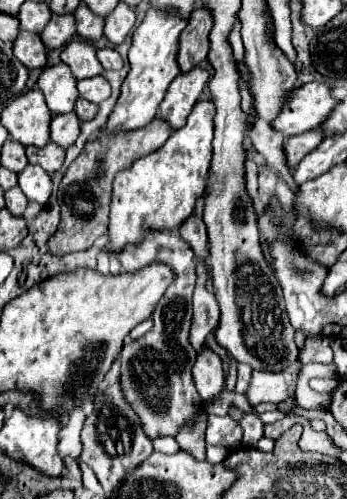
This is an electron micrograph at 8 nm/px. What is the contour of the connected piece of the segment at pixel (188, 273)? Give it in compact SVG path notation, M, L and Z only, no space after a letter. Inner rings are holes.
M177 230L171 232L149 232L141 246L127 246L119 254L123 270L137 272L149 264L163 262L171 266L175 280L155 306L153 328L139 340L125 344L121 350L121 386L127 404L135 408L143 422L143 432L155 440L159 436L175 436L181 426L193 424L195 416L203 412L203 402L195 390L191 368L195 364L195 350L189 344L191 324L191 296L195 288L195 254L179 238Z

